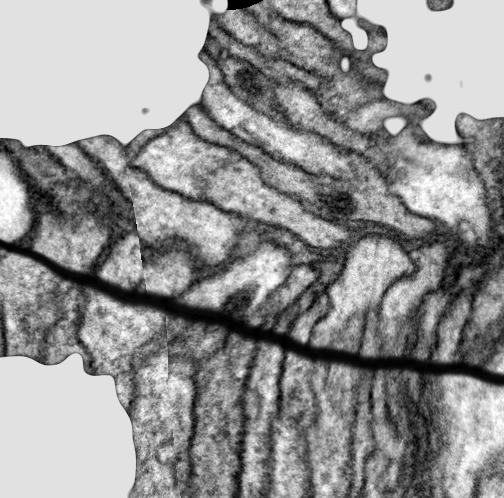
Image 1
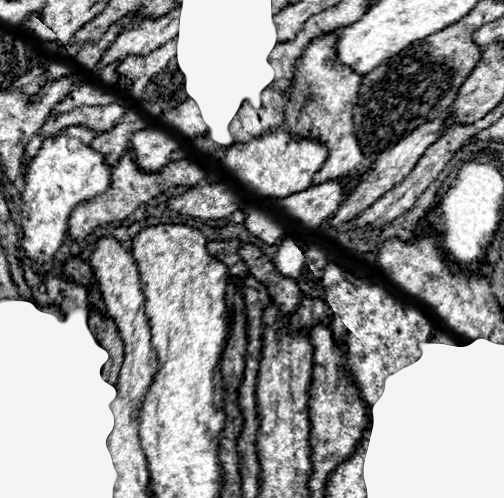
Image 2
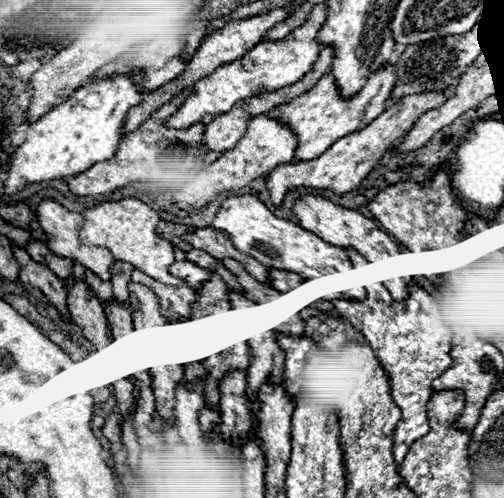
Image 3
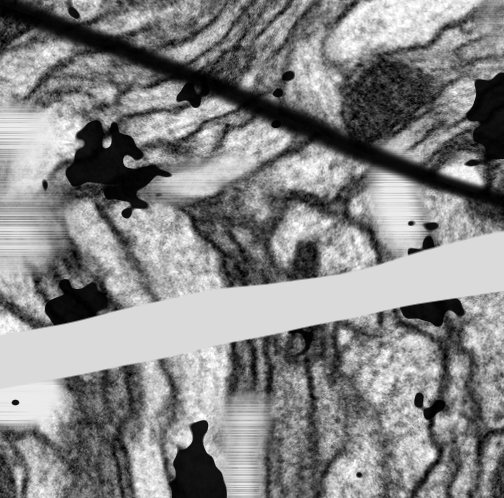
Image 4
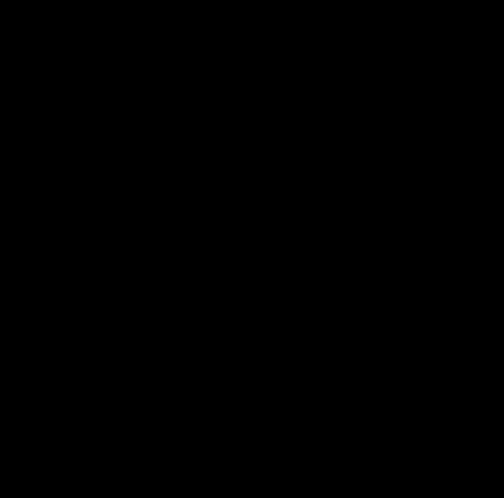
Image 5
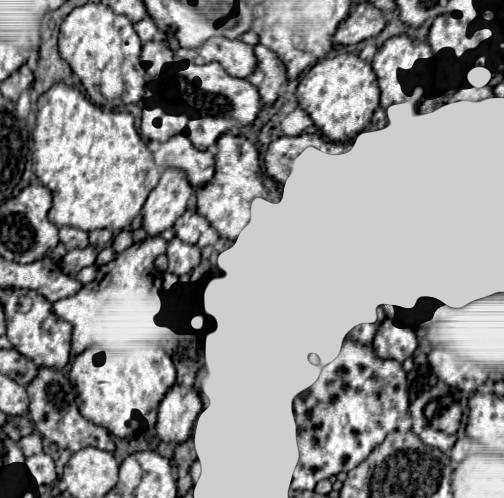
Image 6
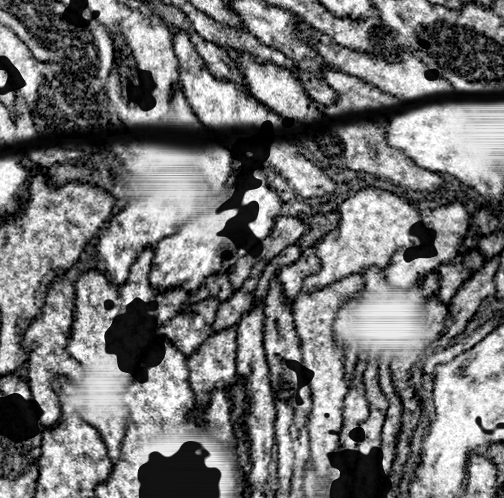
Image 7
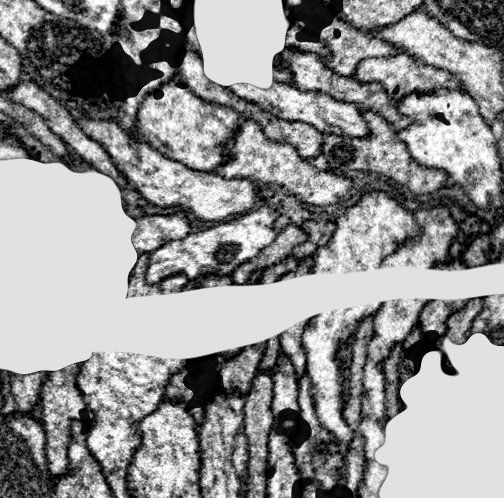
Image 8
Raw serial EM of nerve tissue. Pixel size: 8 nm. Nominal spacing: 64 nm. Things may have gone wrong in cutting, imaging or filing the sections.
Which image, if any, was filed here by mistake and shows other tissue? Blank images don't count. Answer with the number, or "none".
6

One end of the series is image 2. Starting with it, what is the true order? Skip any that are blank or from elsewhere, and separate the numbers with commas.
2, 4, 8, 1, 7, 3

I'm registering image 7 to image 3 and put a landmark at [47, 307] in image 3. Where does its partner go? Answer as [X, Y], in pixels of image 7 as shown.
[473, 314]

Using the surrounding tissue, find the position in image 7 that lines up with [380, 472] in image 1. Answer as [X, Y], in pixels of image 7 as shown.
[373, 437]

